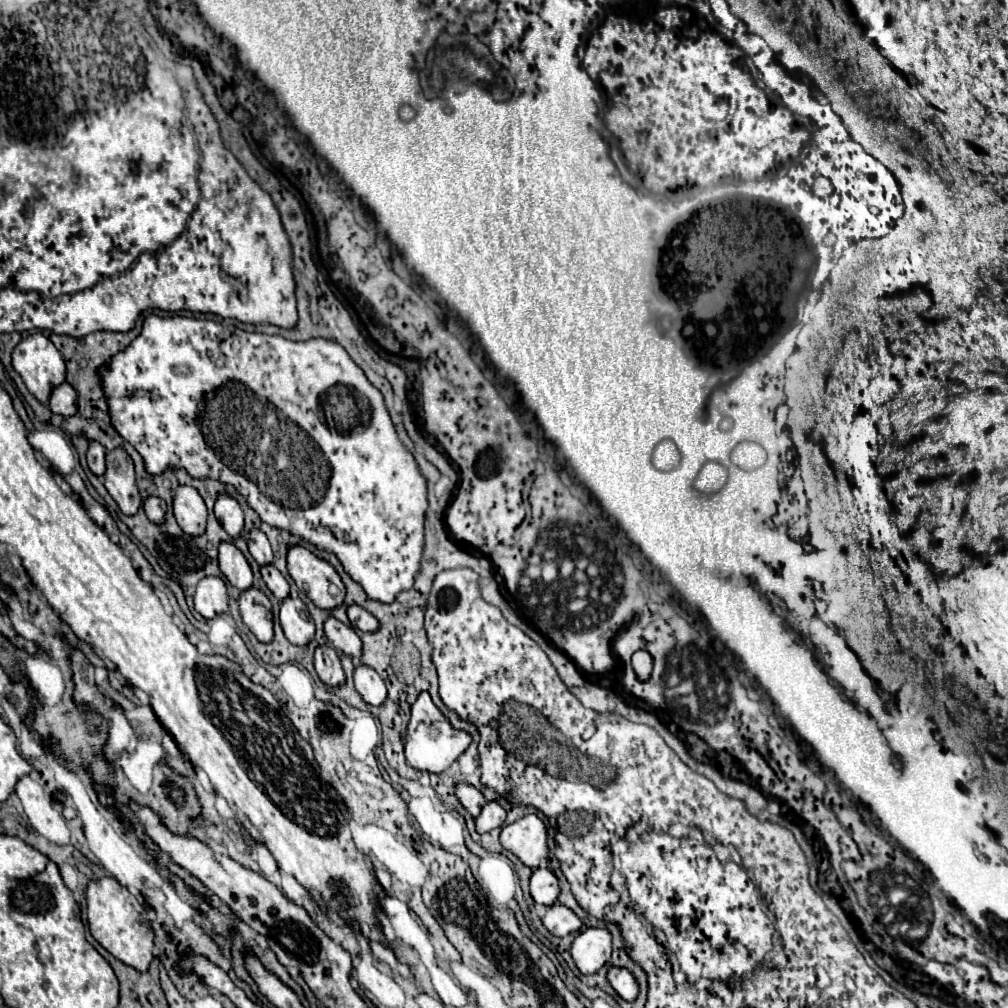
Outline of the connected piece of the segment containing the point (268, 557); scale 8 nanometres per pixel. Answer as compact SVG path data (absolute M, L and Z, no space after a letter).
M252 530L252 532L250 532L248 548L250 548L252 558L254 558L260 566L268 566L268 564L272 564L272 560L274 560L274 556L272 556L272 548L270 548L270 542L268 542L268 538L264 536L262 530Z

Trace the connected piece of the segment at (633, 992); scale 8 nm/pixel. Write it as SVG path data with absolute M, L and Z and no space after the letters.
M610 968L608 970L608 982L622 1000L626 1000L626 1002L636 1000L638 984L636 984L634 976L626 968Z

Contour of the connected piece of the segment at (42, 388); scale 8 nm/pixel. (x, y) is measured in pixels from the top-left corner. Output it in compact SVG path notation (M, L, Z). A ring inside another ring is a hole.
M44 334L26 336L14 348L12 364L30 394L42 404L48 404L52 390L66 380L64 358Z

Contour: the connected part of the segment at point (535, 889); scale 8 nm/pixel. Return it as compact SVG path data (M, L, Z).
M536 868L530 878L530 896L536 904L552 906L558 900L558 880L550 868Z

